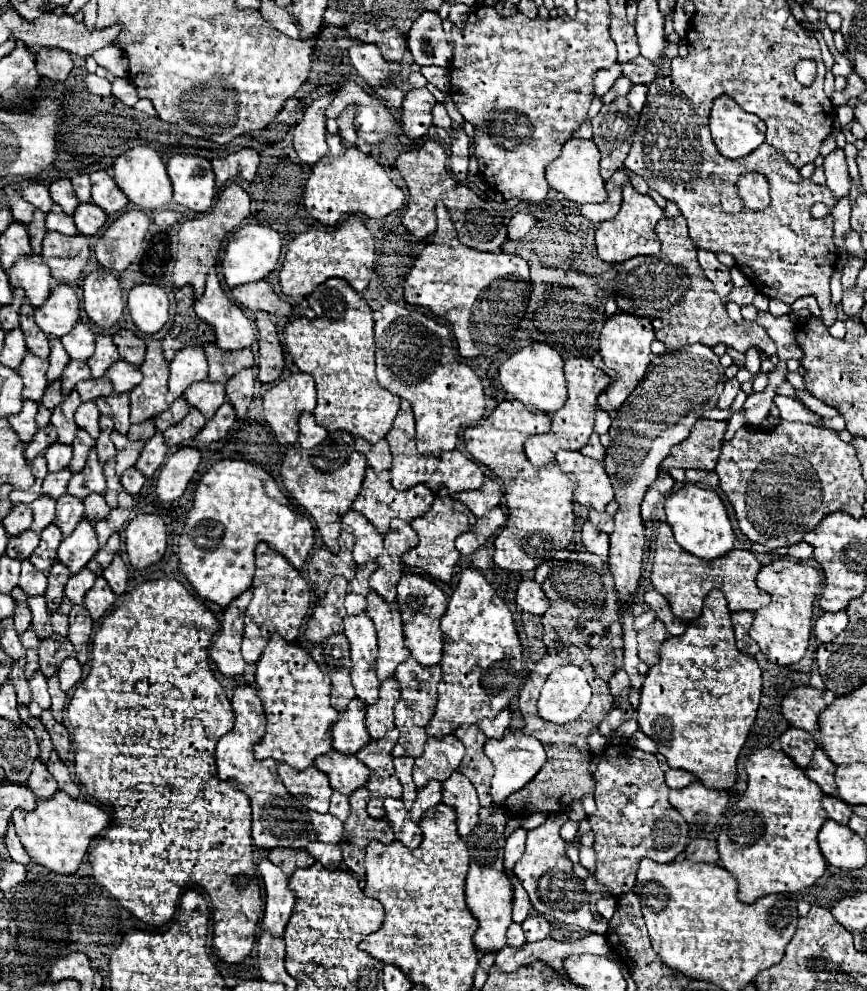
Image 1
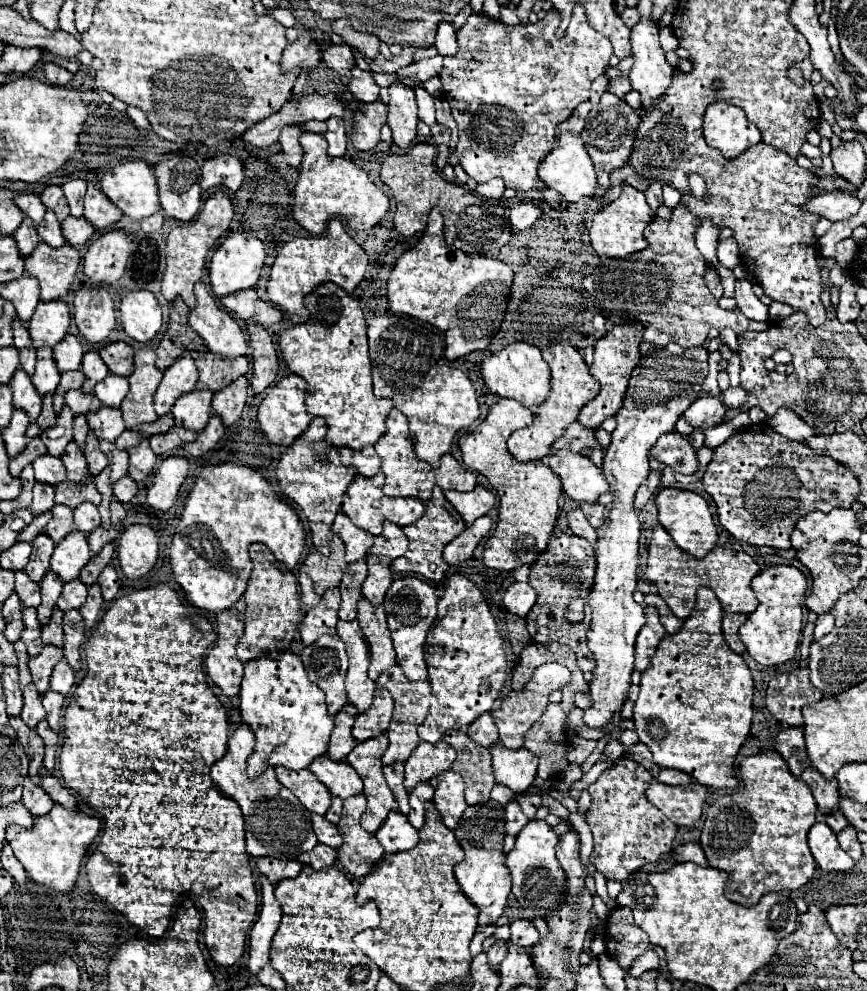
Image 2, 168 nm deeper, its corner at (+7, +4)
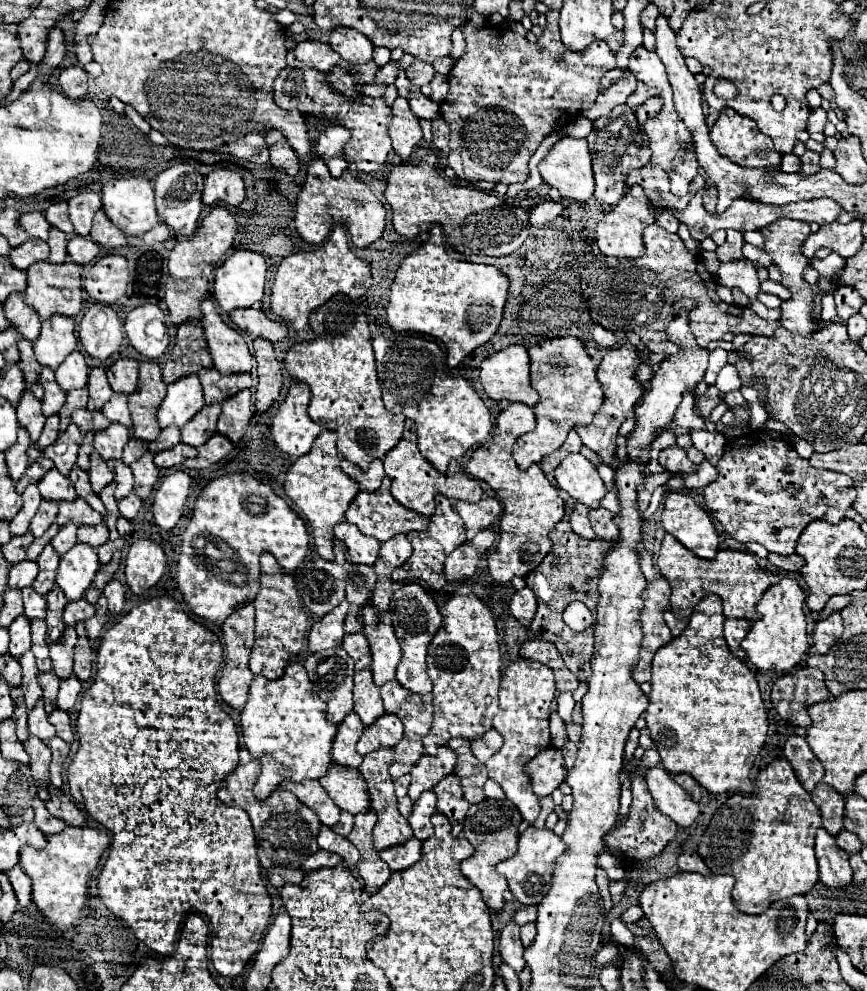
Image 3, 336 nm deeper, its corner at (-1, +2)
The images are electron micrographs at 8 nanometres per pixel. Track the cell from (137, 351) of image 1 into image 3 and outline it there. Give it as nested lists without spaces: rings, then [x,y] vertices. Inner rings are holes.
[[[117,359],[109,369],[107,369],[109,385],[113,391],[119,393],[133,393],[137,387],[137,377],[139,377],[139,363],[135,359]]]

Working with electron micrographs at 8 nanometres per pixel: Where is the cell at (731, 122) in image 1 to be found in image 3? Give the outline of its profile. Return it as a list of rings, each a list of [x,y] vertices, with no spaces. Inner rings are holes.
[[[725,107],[721,111],[721,115],[719,115],[717,123],[711,127],[709,135],[711,135],[713,145],[719,149],[719,153],[729,157],[733,163],[739,163],[741,167],[771,167],[771,165],[781,163],[781,155],[775,151],[771,139],[757,129],[755,121],[739,115],[731,107]]]

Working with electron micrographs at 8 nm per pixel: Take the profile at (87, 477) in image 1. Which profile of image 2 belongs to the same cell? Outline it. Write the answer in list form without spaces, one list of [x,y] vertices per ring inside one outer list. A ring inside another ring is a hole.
[[[93,477],[87,479],[87,483],[83,485],[75,485],[75,483],[59,483],[55,489],[55,501],[63,503],[71,509],[77,509],[83,501],[91,501],[93,505],[101,503],[101,495],[97,493],[95,485],[93,485]]]

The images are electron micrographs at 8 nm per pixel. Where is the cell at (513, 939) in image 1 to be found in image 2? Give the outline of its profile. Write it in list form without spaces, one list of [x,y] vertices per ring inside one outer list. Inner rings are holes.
[[[495,941],[495,943],[491,945],[491,949],[487,951],[489,965],[491,965],[491,969],[493,969],[495,973],[499,973],[499,965],[501,965],[501,961],[505,959],[505,955],[507,955],[507,941]]]

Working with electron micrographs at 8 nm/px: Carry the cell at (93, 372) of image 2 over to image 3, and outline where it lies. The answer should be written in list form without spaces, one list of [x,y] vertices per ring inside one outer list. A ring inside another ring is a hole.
[[[93,367],[91,369],[87,387],[89,387],[89,403],[87,403],[89,411],[101,409],[103,403],[107,403],[107,399],[111,399],[111,395],[113,395],[113,389],[109,387],[109,381],[107,381],[107,375],[105,375],[103,367]]]

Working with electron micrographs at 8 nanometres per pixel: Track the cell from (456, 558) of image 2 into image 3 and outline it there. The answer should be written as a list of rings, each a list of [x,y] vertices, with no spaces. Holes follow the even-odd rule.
[[[465,541],[463,545],[459,545],[451,555],[447,555],[447,561],[445,561],[447,581],[461,581],[471,577],[477,569],[479,559],[481,555],[471,541]]]

